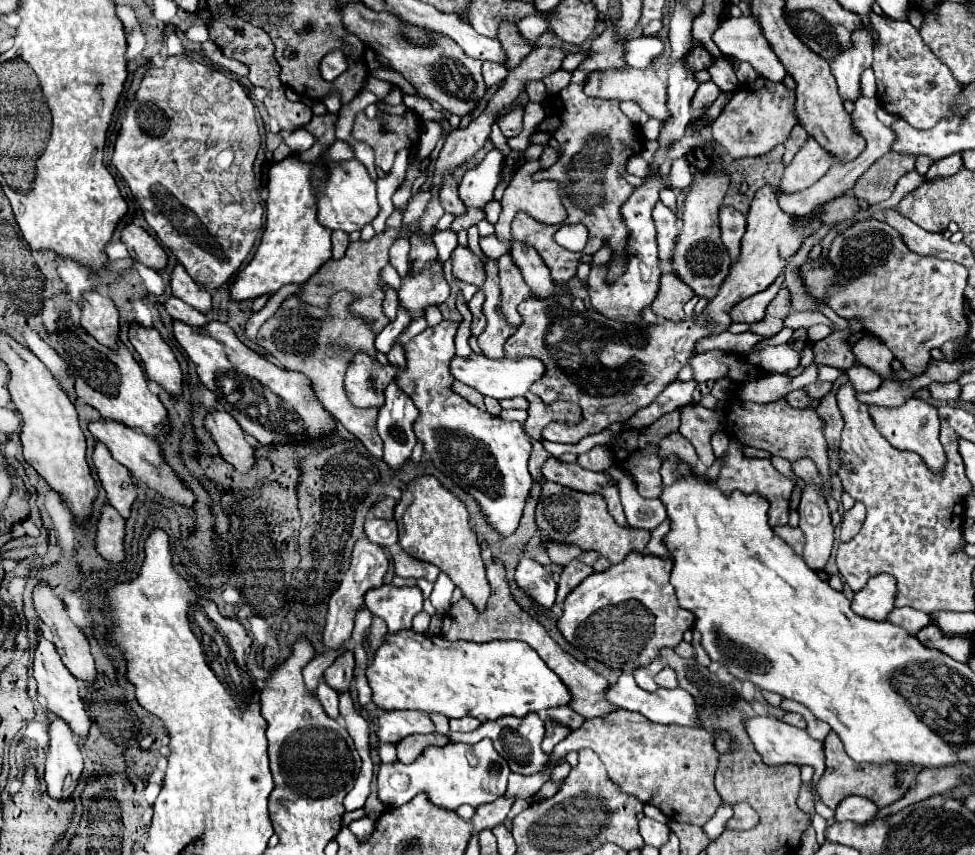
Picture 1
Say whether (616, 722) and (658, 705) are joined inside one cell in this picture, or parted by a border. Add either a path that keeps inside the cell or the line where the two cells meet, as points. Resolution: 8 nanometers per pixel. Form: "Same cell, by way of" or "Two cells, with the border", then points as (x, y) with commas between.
Two cells, with the border (616, 708), (640, 713), (655, 723), (705, 730)

